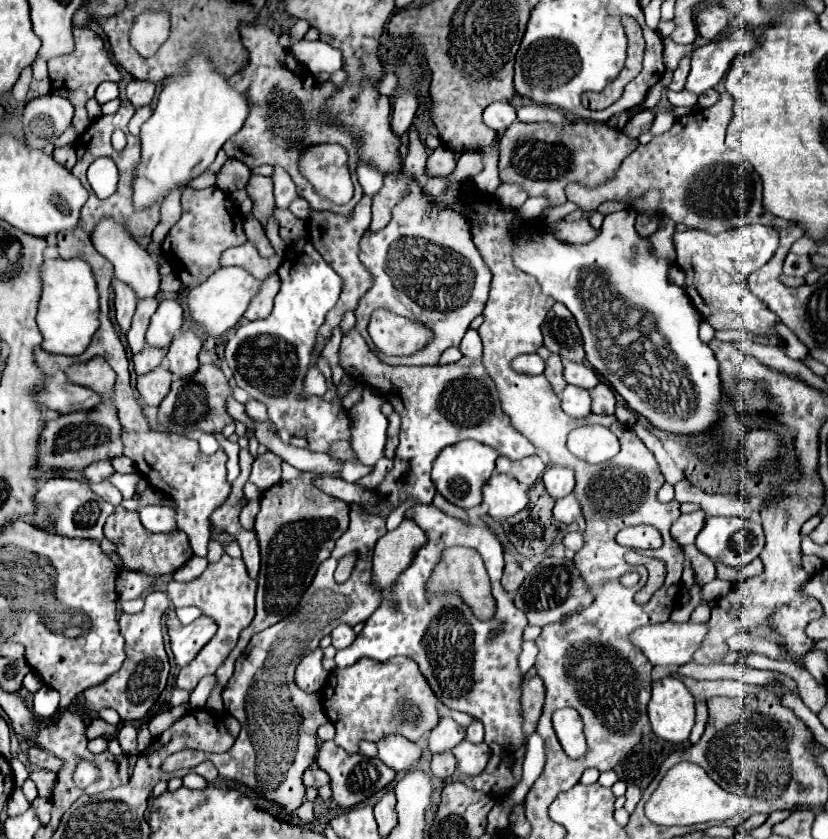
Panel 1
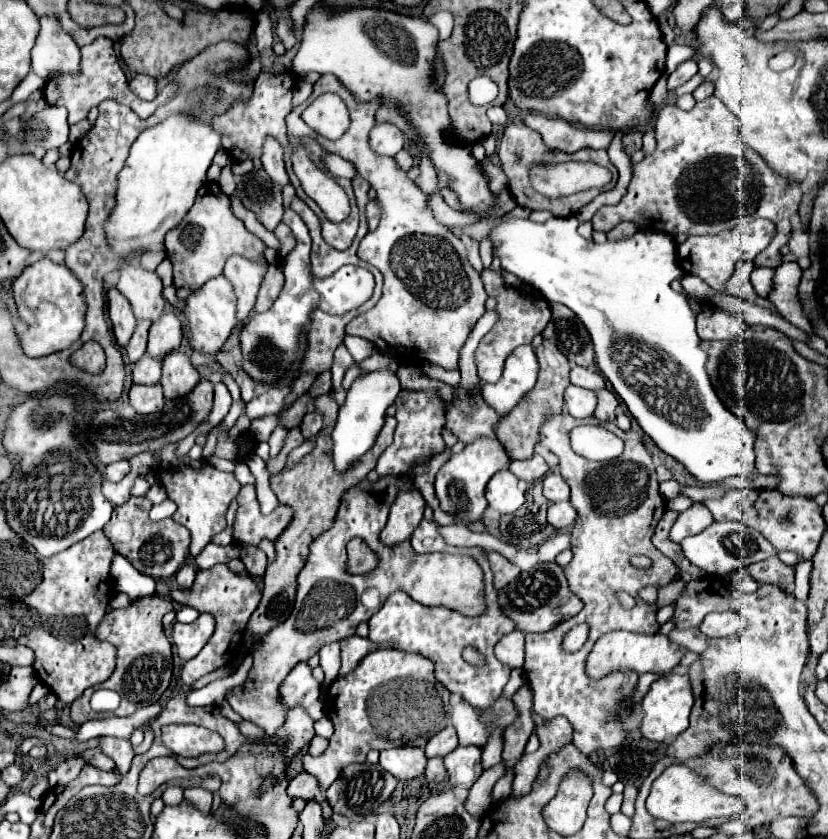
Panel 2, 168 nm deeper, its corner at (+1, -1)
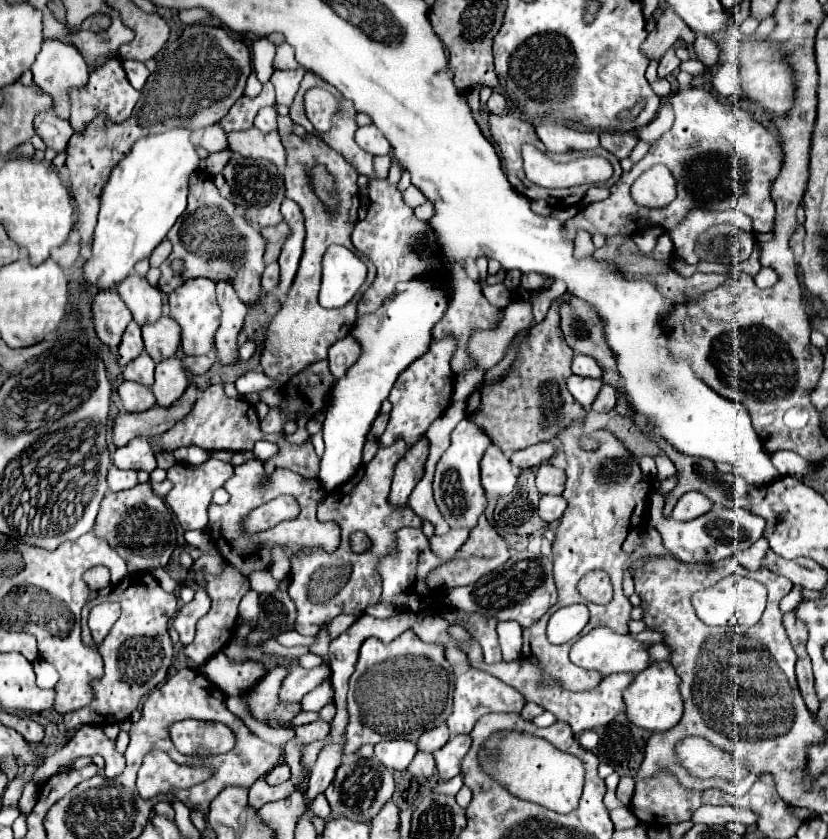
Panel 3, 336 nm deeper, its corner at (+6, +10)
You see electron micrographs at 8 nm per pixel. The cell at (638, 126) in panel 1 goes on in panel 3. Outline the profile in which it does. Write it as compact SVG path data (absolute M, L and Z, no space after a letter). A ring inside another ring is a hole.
M602 131L600 133L600 145L614 153L618 159L624 159L630 155L634 149L638 137L632 133L622 133L622 131Z

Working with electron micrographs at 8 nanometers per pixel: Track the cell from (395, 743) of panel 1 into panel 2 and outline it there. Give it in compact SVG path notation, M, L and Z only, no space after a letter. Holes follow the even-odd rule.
M401 746L401 748L391 748L381 752L379 764L393 774L397 780L413 780L423 774L427 756L421 748L415 746Z

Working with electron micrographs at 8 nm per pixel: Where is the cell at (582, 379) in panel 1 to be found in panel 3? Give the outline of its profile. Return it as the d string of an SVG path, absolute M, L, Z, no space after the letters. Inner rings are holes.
M576 355L574 357L572 373L574 375L582 375L582 377L592 377L592 379L600 379L602 377L600 365L592 357L588 357L588 355Z

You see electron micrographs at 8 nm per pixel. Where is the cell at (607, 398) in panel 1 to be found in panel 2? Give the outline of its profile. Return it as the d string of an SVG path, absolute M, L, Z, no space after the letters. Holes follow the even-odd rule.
M605 388L605 390L597 392L597 398L599 398L599 404L597 404L597 410L595 410L595 418L599 418L601 422L615 420L615 408L619 404L617 396Z

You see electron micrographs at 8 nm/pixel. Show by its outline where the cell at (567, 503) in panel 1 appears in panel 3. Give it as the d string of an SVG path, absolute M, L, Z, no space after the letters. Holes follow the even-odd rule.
M542 495L542 501L538 505L538 515L546 521L546 523L554 523L562 517L564 509L568 507L566 499L562 495Z

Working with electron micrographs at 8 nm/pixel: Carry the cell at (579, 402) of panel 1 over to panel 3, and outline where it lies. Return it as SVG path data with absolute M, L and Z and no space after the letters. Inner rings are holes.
M570 375L566 379L566 387L572 393L572 397L582 405L582 407L590 407L594 397L598 395L602 381L600 379L586 379L586 377L578 377L578 375Z

